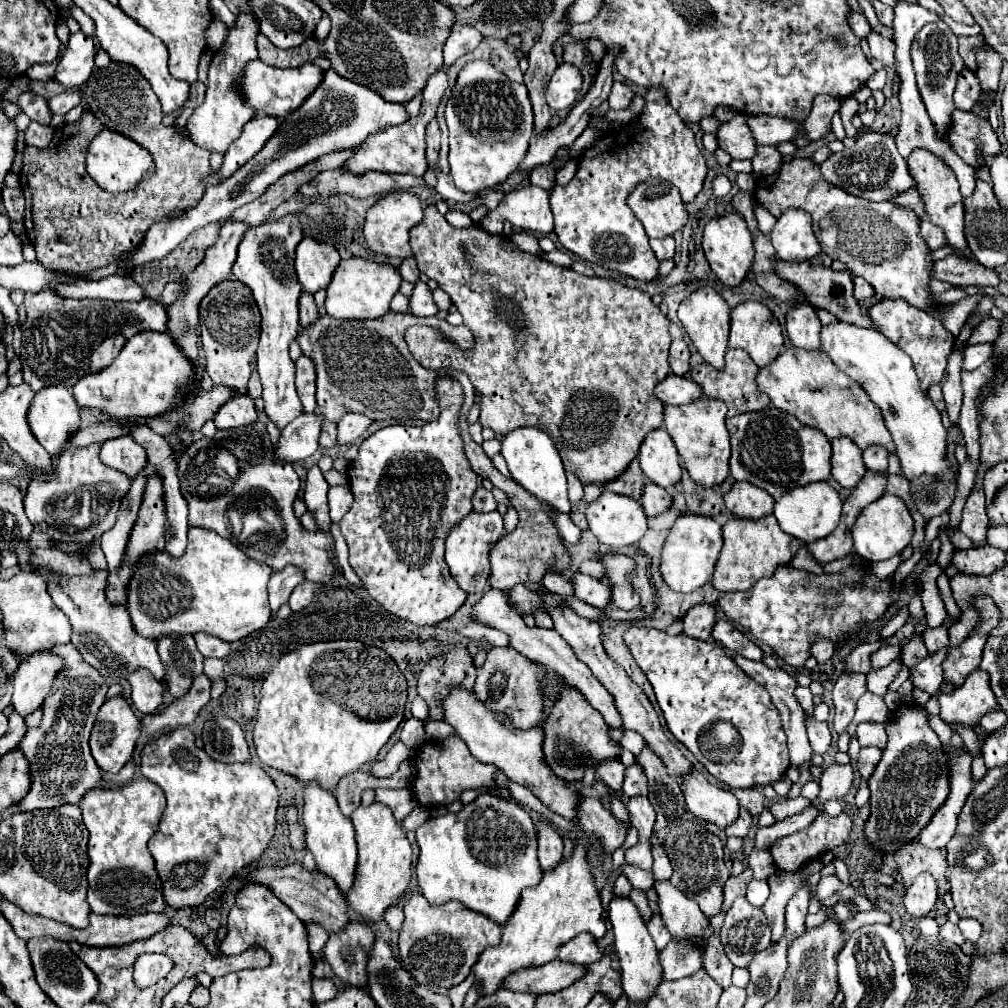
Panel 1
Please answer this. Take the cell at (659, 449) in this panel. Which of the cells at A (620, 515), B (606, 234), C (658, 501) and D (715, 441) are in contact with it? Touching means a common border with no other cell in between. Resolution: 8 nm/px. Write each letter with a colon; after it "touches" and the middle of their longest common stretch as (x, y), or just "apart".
A: apart
B: apart
C: touches (657, 484)
D: touches (675, 446)

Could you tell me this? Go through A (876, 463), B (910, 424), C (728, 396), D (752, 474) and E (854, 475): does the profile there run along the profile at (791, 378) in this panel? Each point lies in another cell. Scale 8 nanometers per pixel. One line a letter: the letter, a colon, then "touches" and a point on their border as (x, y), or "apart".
A: touches (879, 445)
B: touches (865, 393)
C: touches (759, 390)
D: touches (801, 421)
E: touches (851, 439)

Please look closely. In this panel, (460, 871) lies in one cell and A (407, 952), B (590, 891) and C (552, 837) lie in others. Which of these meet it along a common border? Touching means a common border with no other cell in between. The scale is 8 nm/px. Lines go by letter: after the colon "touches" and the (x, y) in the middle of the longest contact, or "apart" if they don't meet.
A: touches (463, 905)
B: touches (521, 896)
C: touches (537, 847)

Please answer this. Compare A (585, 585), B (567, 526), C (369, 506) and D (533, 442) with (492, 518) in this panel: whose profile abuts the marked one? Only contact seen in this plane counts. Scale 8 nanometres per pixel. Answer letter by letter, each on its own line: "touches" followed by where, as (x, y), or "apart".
A: apart
B: apart
C: touches (444, 554)
D: apart

